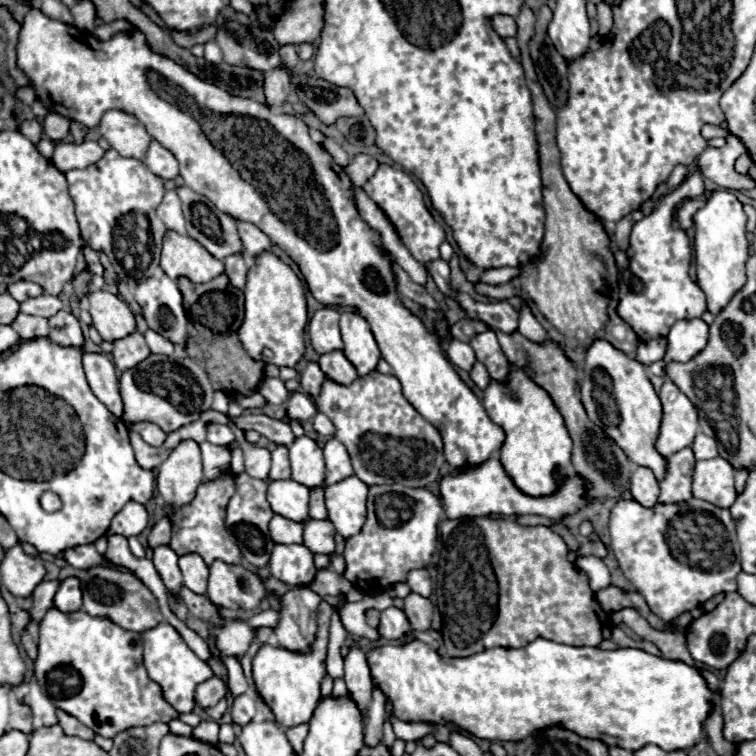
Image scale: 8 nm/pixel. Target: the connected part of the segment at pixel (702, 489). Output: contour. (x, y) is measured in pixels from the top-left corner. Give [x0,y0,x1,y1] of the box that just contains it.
[692,456,736,508]

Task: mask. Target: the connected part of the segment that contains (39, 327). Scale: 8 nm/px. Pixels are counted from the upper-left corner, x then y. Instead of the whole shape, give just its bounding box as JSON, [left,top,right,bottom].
[12,312,48,340]

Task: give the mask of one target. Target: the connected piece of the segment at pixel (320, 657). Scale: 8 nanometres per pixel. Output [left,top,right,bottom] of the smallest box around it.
[252,600,332,728]

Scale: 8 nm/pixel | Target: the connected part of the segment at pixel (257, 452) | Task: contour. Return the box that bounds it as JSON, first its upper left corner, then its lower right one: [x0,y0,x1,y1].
[228,423,270,480]

